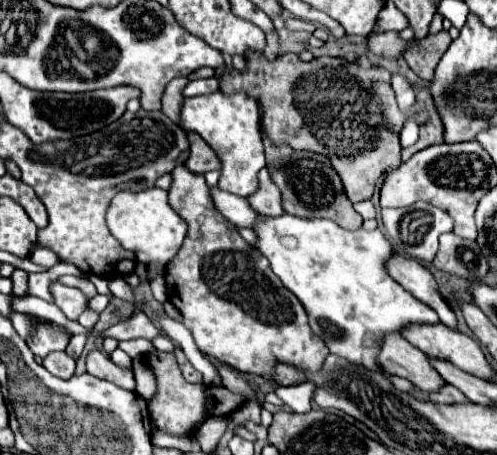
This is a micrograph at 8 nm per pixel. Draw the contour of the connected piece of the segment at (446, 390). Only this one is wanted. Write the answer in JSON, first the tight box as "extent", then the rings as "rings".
{"extent":[428,385,468,405],"rings":[[[444,385],[440,391],[428,395],[430,401],[442,403],[442,405],[456,405],[456,401],[466,401],[468,397],[464,397],[464,393],[460,393],[460,389],[452,387],[452,385]]]}

